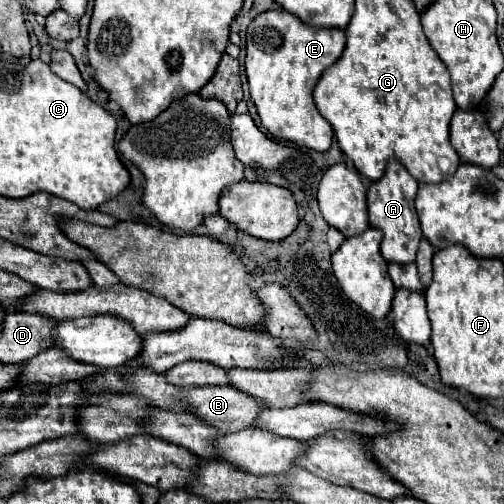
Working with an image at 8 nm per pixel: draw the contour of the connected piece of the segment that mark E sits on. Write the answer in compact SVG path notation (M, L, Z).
M284 9L258 15L246 31L246 77L250 97L262 125L272 137L324 153L332 145L332 127L318 113L312 93L322 73L332 67L344 51L342 29L316 29L302 23Z

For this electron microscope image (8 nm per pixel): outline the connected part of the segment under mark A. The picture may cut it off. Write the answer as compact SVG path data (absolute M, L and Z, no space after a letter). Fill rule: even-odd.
M396 159L388 161L384 177L380 181L374 181L370 185L370 189L368 189L368 219L370 219L370 227L382 231L384 237L382 237L380 253L382 253L382 257L388 263L396 263L396 265L414 263L414 257L416 257L416 251L418 251L418 243L422 239L418 215L416 215L416 209L414 209L416 191L418 191L418 183L406 171L406 167L402 167L402 163L398 163Z

